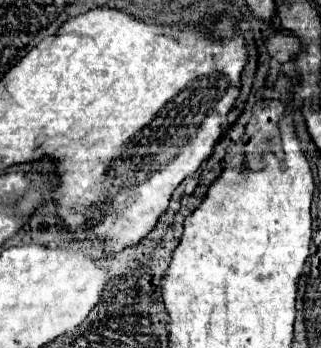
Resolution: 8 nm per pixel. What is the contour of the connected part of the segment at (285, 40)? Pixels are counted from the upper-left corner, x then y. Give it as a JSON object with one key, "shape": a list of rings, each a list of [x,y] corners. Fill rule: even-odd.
{"shape":[[[273,35],[267,39],[267,51],[271,57],[275,57],[279,63],[287,63],[293,57],[297,57],[303,49],[303,43],[295,35]]]}

